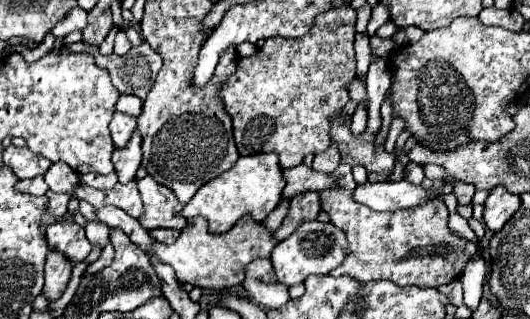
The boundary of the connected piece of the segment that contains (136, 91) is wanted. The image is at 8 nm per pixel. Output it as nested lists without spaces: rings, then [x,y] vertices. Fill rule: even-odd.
[[[79,41],[65,45],[71,52],[86,52],[94,56],[97,67],[105,67],[111,75],[115,89],[121,95],[137,95],[141,99],[151,91],[157,73],[161,69],[161,57],[145,41],[139,47],[133,47],[127,55],[101,55],[98,47]]]

